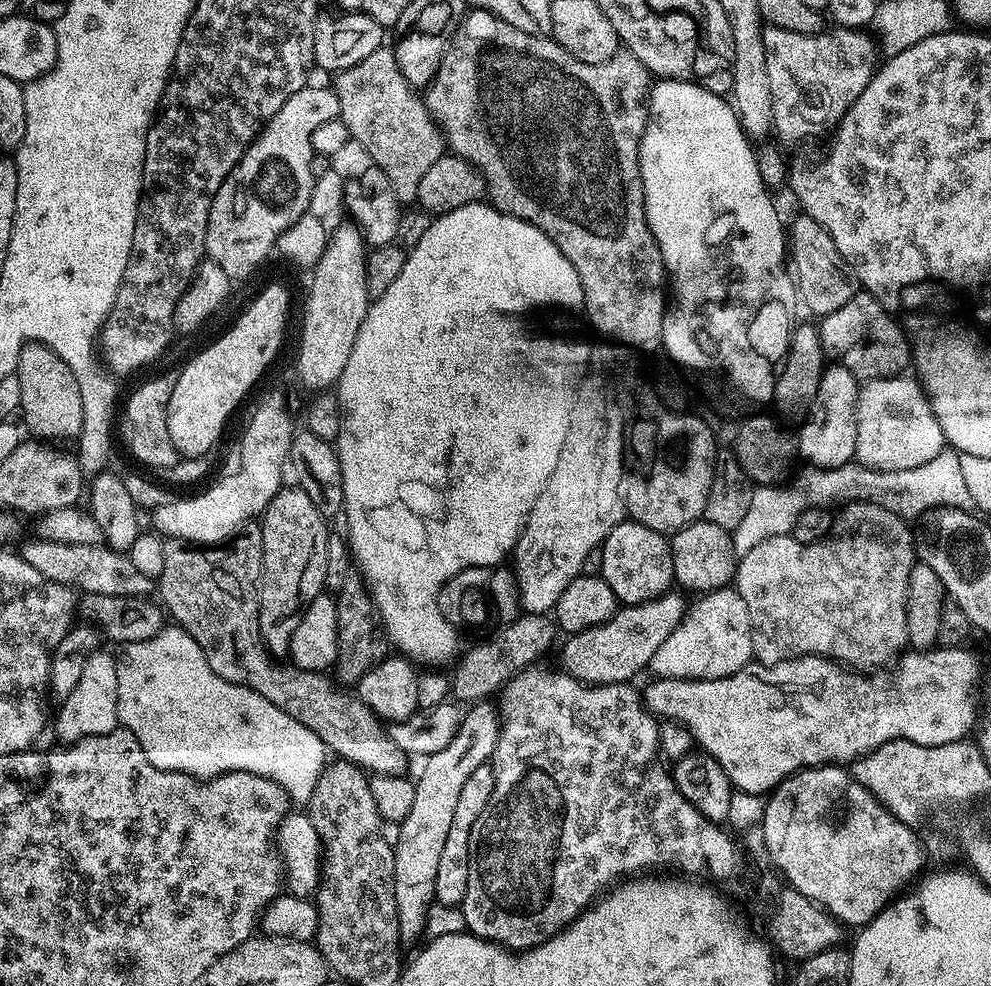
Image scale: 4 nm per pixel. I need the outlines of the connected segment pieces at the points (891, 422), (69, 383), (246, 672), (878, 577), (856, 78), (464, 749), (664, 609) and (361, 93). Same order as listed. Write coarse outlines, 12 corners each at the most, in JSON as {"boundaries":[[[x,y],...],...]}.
{"boundaries":[[[859,385],[855,463],[913,470],[946,448],[923,389]],[[24,344],[19,415],[40,438],[79,437],[82,401],[54,349]],[[259,519],[165,539],[159,603],[210,670],[378,776],[410,757],[323,672],[260,633]],[[867,502],[739,557],[755,663],[905,651],[909,525]],[[765,27],[772,128],[827,137],[878,67],[854,28]],[[488,702],[415,777],[394,836],[401,945],[425,935],[438,862],[462,785],[489,763]],[[669,590],[571,633],[563,667],[623,684],[686,614]],[[381,46],[335,73],[340,116],[401,202],[446,145]]]}

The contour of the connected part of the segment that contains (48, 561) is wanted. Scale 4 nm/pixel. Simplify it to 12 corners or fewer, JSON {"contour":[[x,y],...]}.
{"contour":[[34,540],[20,554],[81,593],[148,598],[153,580],[102,544]]}

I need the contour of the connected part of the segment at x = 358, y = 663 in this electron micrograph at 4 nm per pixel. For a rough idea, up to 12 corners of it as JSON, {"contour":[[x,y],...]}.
{"contour":[[359,571],[335,589],[335,679],[355,686],[385,655]]}

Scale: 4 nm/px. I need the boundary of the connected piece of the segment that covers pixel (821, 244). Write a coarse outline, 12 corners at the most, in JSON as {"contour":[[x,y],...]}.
{"contour":[[803,214],[790,224],[798,300],[823,318],[858,291],[834,238]]}

